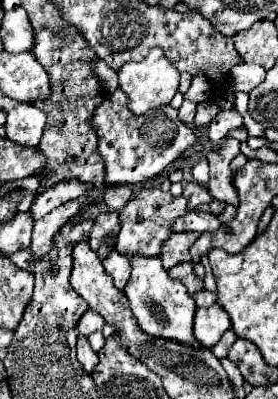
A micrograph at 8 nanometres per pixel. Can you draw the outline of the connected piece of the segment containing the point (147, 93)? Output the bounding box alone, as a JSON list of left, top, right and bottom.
[118,50,180,116]

